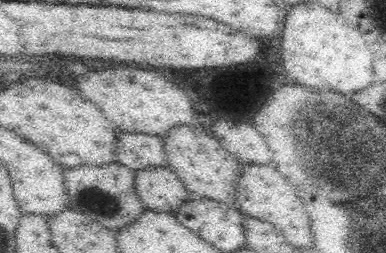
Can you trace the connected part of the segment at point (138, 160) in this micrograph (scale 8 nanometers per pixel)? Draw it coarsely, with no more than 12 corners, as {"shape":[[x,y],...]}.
{"shape":[[117,131],[116,161],[167,167],[164,139]]}

